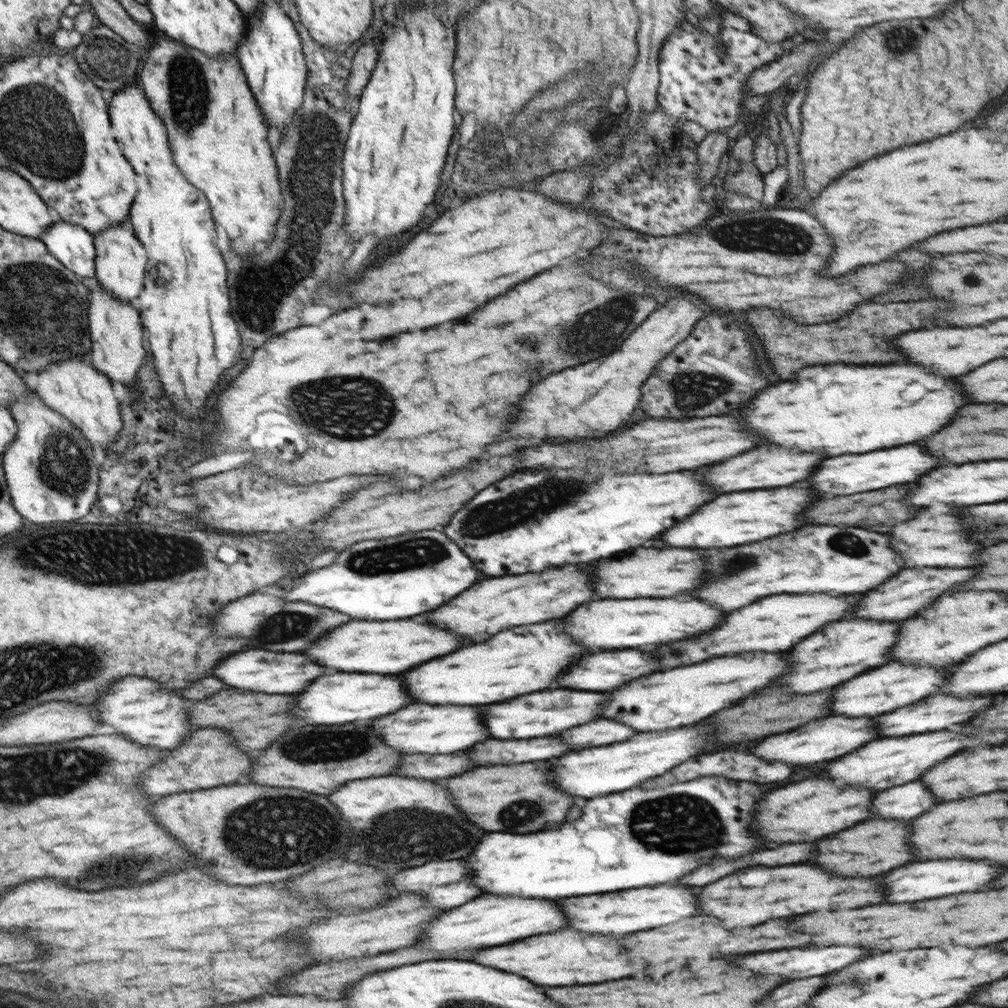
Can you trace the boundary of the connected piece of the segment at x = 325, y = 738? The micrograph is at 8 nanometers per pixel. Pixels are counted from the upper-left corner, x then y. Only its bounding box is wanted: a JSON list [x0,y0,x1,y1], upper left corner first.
[243,719,404,796]

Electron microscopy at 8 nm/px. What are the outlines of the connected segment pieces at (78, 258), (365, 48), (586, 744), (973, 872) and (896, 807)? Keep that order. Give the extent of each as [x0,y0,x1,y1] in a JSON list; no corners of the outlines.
[[39,218,95,278],[346,43,379,96],[556,720,636,748],[882,860,1002,904],[870,782,934,820]]

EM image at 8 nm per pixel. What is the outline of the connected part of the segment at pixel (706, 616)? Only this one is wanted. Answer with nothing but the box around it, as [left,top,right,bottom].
[564,598,724,648]

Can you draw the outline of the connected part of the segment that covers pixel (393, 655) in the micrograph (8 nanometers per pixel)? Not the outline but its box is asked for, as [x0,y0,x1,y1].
[306,616,462,674]

